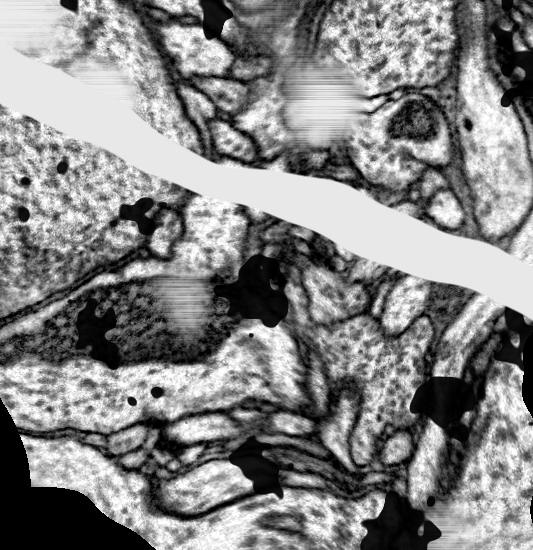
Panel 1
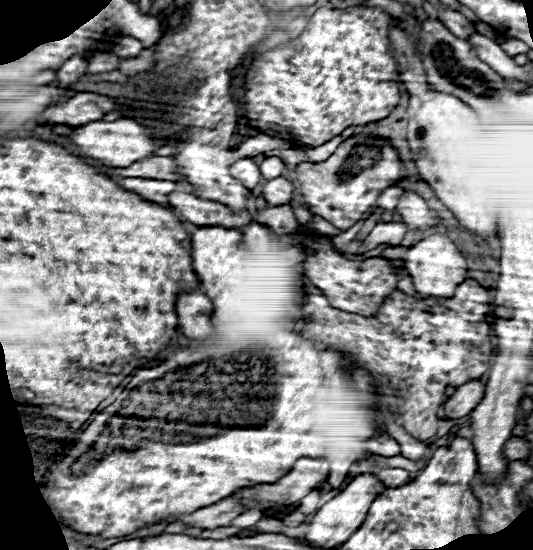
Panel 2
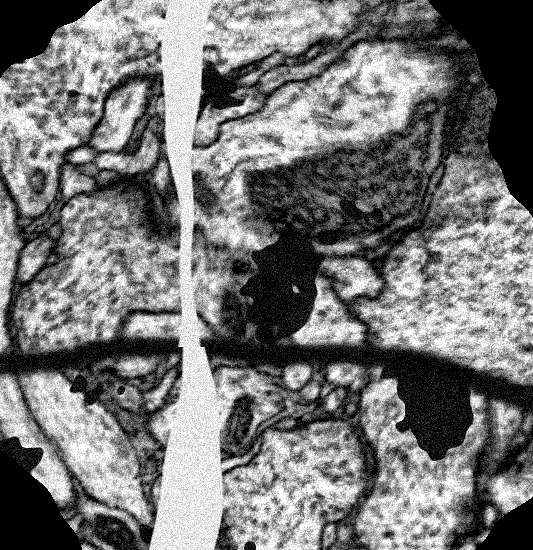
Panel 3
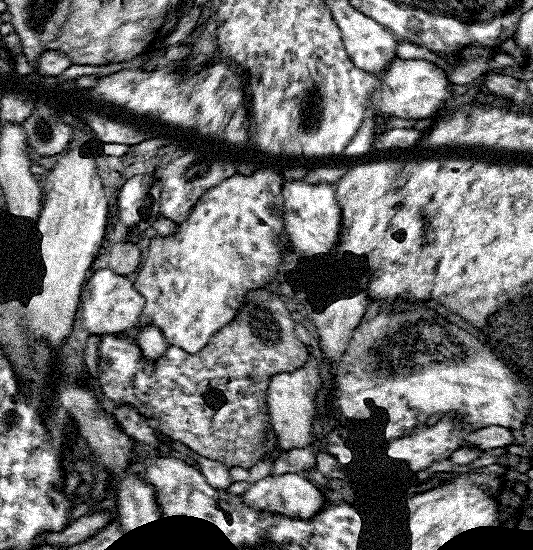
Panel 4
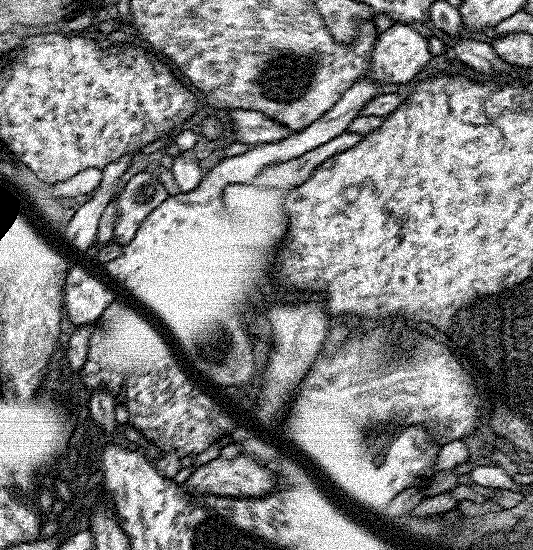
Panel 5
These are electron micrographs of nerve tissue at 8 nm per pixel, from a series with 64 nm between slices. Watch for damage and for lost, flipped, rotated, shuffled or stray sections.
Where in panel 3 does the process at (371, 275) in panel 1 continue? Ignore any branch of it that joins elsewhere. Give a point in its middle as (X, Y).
(130, 365)

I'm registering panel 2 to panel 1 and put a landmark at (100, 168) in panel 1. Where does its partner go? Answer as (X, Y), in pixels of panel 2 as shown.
(92, 263)

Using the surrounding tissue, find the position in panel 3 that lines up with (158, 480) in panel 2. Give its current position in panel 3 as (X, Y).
(333, 108)

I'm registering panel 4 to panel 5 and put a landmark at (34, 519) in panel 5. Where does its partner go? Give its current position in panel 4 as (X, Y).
(55, 508)

